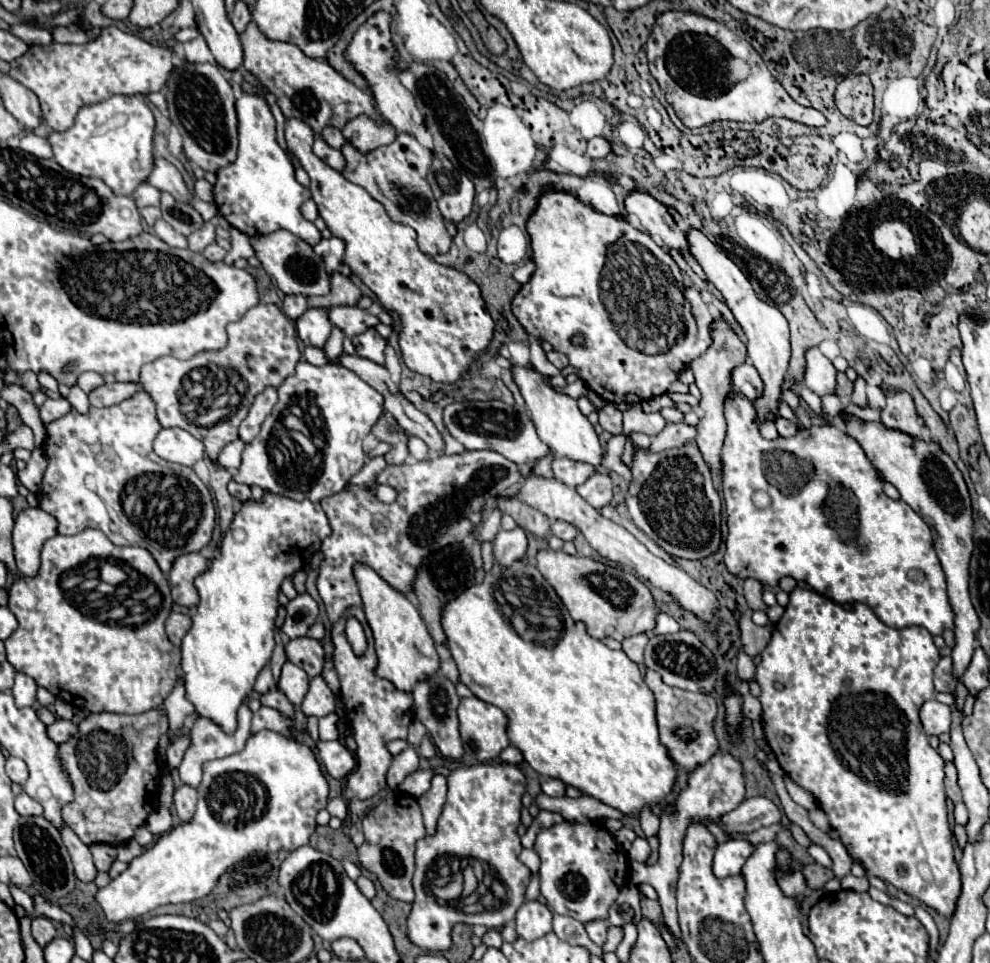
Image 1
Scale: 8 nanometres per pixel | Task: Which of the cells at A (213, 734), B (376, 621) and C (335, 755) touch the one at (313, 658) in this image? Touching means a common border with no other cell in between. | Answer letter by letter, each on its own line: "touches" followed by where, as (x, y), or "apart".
A: apart
B: apart
C: apart

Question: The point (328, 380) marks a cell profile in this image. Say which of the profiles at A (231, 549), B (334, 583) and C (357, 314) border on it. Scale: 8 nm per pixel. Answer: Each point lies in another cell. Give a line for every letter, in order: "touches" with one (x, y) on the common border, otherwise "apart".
A: touches (291, 497)
B: touches (334, 493)
C: apart

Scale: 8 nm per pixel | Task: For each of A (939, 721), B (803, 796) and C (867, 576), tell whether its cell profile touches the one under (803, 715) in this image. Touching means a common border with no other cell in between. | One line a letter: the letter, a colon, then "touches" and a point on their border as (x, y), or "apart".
A: touches (920, 718)
B: touches (802, 788)
C: touches (873, 612)

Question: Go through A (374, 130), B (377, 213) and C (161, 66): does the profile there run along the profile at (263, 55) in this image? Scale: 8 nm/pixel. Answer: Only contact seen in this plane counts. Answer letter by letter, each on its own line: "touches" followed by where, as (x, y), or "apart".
A: touches (359, 115)
B: touches (305, 122)
C: apart

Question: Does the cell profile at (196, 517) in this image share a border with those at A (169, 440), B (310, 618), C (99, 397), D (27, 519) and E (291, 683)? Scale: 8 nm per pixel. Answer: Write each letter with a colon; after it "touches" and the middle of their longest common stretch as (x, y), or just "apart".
A: touches (163, 457)
B: apart
C: touches (115, 403)
D: touches (50, 515)
E: apart

